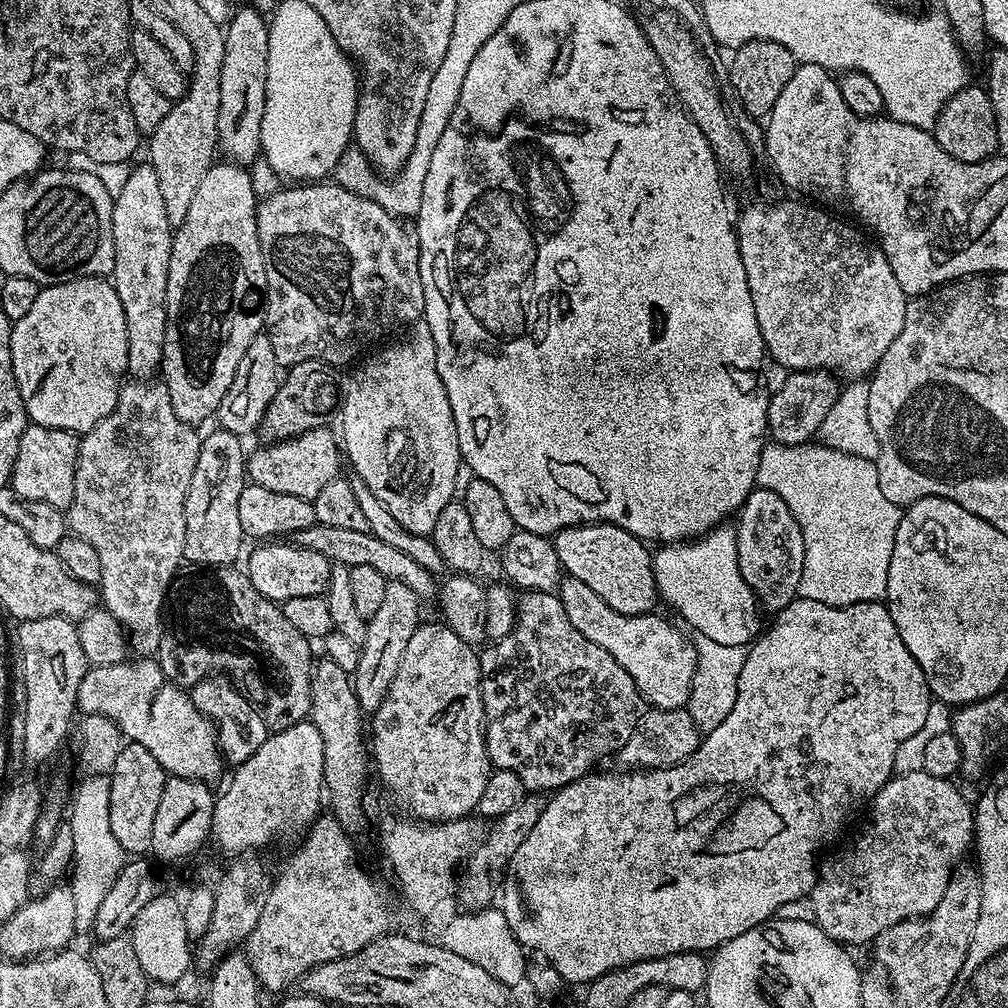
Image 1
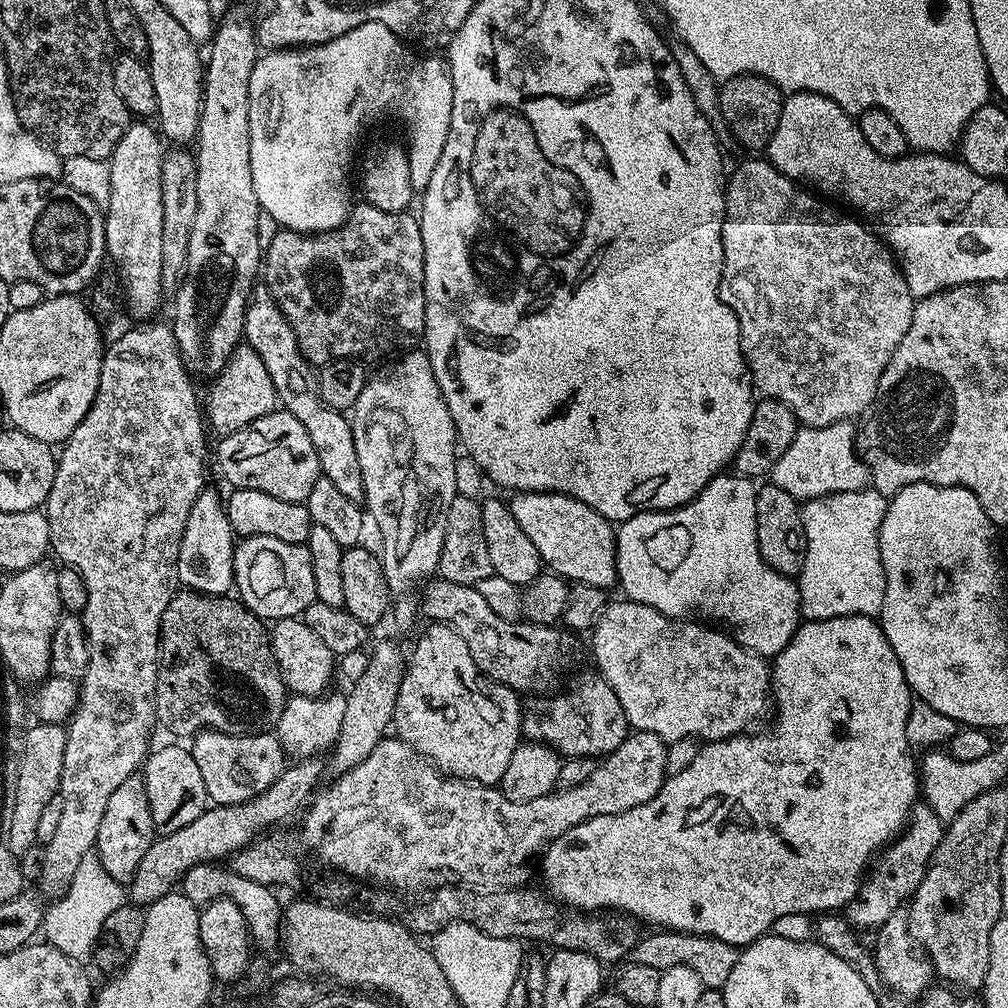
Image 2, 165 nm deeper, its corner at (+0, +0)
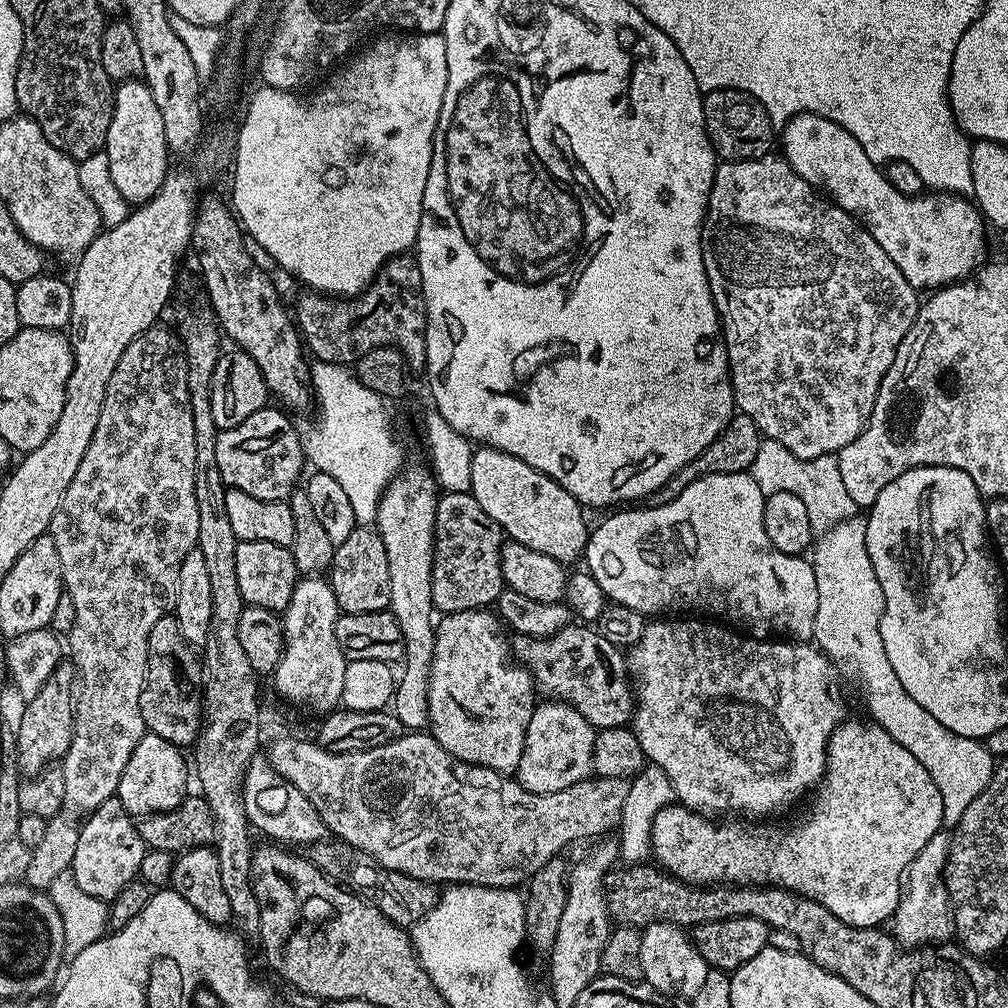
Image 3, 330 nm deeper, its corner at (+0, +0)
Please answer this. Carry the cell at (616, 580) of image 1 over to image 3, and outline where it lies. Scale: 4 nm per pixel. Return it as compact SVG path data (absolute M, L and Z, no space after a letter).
M480 446L472 454L470 486L478 506L494 518L508 540L530 546L538 554L550 554L565 566L583 557L590 535L590 524L584 521L585 509L558 482L534 470L534 466L526 466L526 462L497 448Z

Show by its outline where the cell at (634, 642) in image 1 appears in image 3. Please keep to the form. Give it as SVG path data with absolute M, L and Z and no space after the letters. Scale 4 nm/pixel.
M656 618L645 623L644 633L627 649L626 659L629 673L635 681L634 695L636 710L632 713L630 727L642 746L645 761L657 764L666 770L670 778L675 799L685 808L699 812L701 816L720 818L723 812L745 812L748 816L768 816L779 808L788 808L803 798L804 792L811 793L824 779L824 767L828 765L828 739L834 730L844 723L844 696L840 693L838 668L815 643L789 642L783 638L757 638L741 634L728 626L709 622L704 618Z

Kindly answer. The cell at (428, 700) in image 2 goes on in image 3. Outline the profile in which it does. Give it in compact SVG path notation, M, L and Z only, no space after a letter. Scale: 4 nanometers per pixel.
M471 608L439 617L434 642L434 662L430 670L428 728L430 735L455 760L464 760L467 764L477 764L495 772L512 774L522 758L526 730L538 703L538 689L527 668L514 662L510 655L509 641L506 636L504 640L503 632L506 632L505 625L492 610Z

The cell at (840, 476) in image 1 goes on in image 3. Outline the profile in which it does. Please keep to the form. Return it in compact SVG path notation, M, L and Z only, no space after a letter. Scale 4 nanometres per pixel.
M857 514L849 520L838 522L828 532L823 533L815 541L810 552L814 578L818 578L818 614L814 614L814 634L812 640L817 648L838 665L845 677L856 683L864 704L868 707L867 715L873 723L882 726L898 746L910 750L922 766L926 766L926 774L934 778L934 786L938 786L938 794L942 794L942 814L944 824L954 826L966 814L966 806L986 790L994 771L994 758L979 740L971 740L965 736L954 734L930 714L930 710L922 710L910 694L906 694L902 682L898 682L898 674L894 674L894 666L890 666L890 658L886 658L886 646L882 646L880 623L884 613L882 586L878 586L878 574L874 574L874 562L870 562L870 554L866 550L867 519Z

